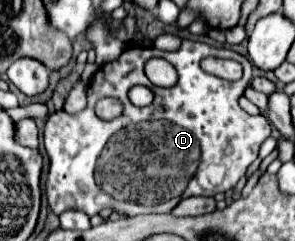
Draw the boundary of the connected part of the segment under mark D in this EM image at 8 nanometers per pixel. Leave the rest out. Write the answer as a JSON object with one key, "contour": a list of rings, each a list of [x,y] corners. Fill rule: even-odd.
{"contour":[[[182,40],[180,50],[176,52],[162,52],[152,46],[134,46],[122,52],[118,62],[110,62],[102,66],[88,88],[88,106],[78,114],[54,112],[46,120],[44,128],[44,146],[50,156],[50,172],[48,172],[48,204],[54,214],[62,214],[66,210],[82,210],[88,216],[98,214],[104,206],[112,208],[122,216],[138,216],[138,214],[158,214],[170,212],[180,200],[188,196],[214,196],[218,192],[228,192],[238,184],[238,180],[246,174],[248,166],[258,158],[260,144],[270,136],[270,122],[264,116],[250,116],[238,106],[238,98],[250,86],[252,80],[252,64],[238,52],[226,48],[214,48],[194,40]],[[206,56],[214,58],[228,58],[238,60],[244,68],[244,74],[236,82],[228,82],[216,76],[206,74],[200,68],[200,60]],[[150,58],[164,58],[178,70],[178,84],[172,88],[158,88],[154,86],[146,74],[144,64]],[[132,86],[148,86],[154,92],[154,102],[146,108],[138,108],[130,102],[128,90]],[[100,98],[120,98],[124,102],[124,114],[116,120],[104,122],[94,114],[94,104]],[[208,166],[220,166],[220,182],[206,190],[198,182],[198,170]]]}

